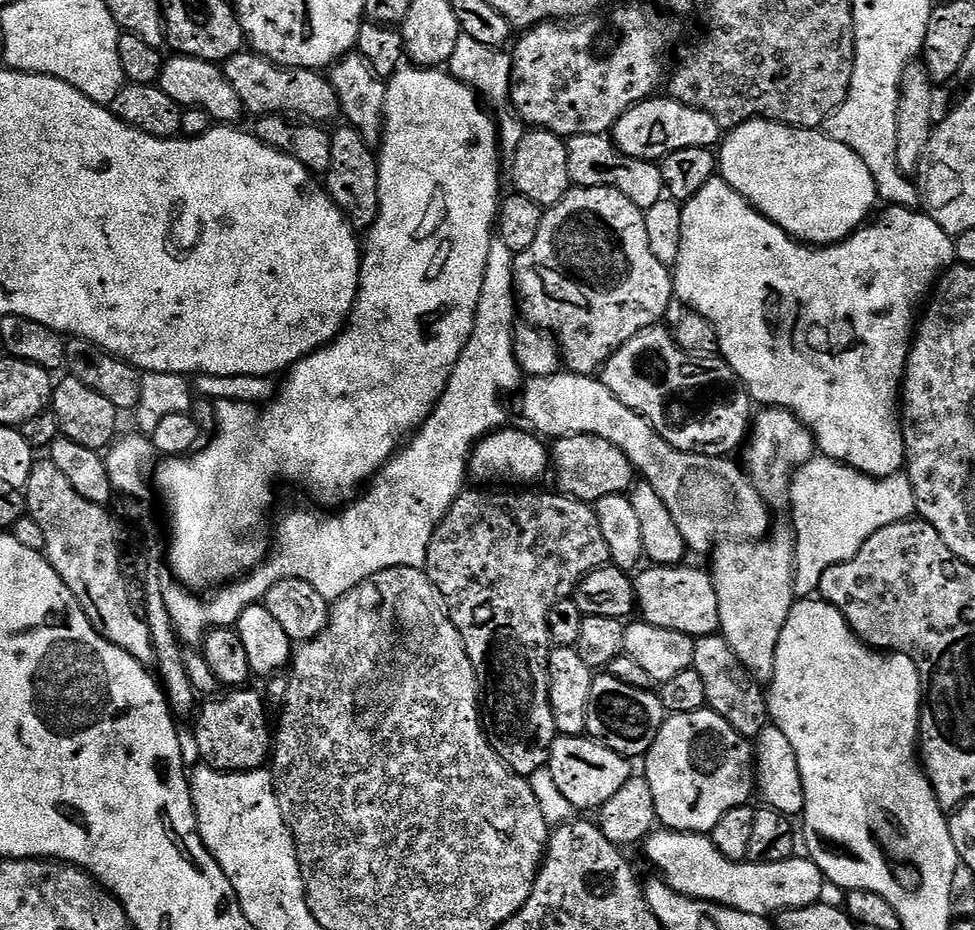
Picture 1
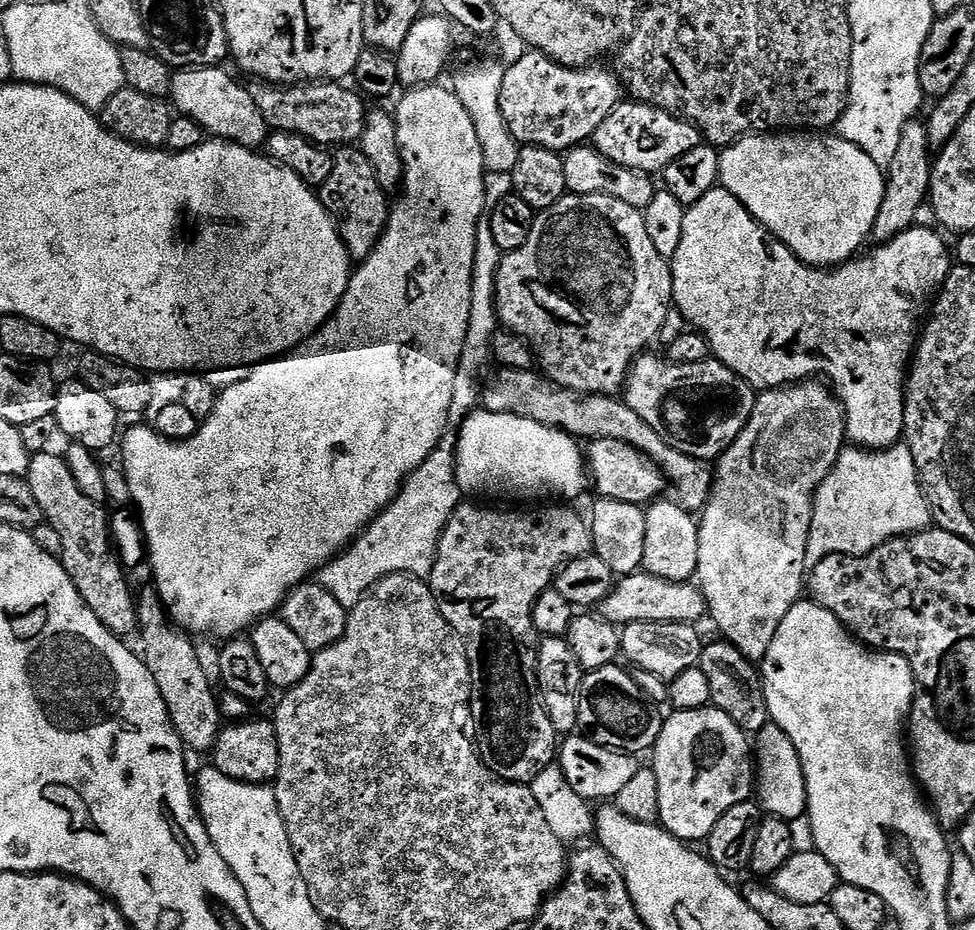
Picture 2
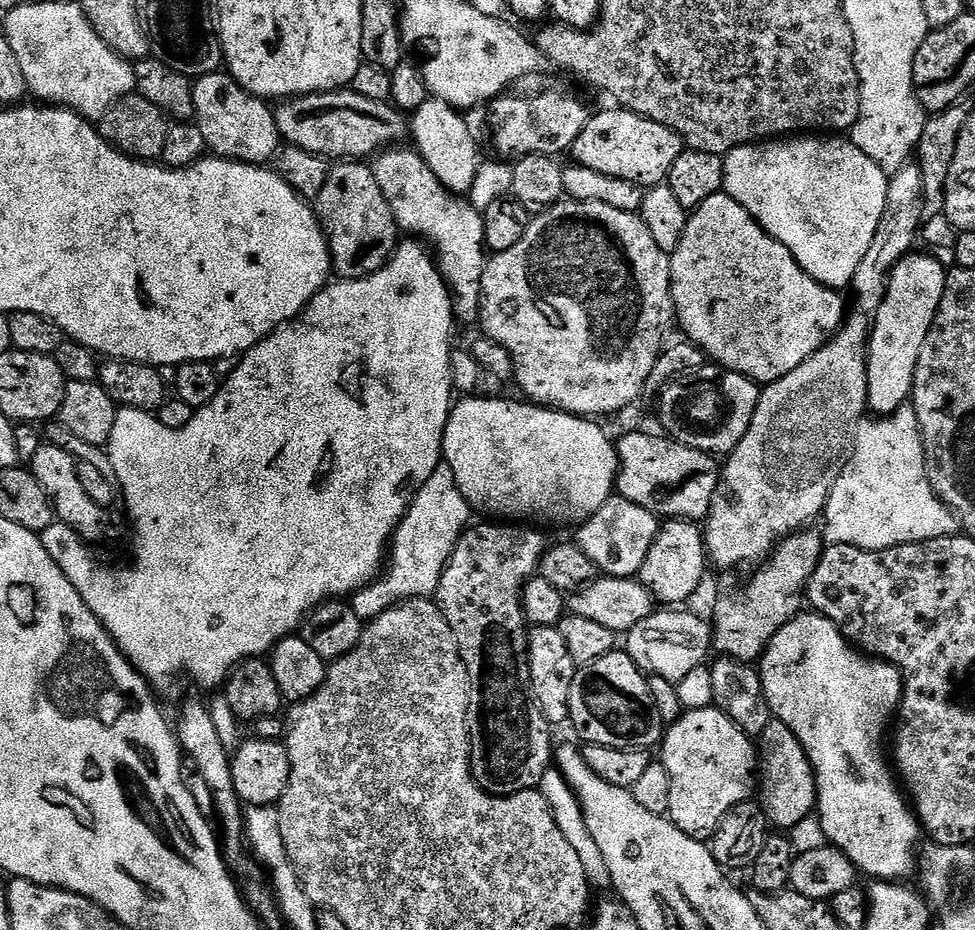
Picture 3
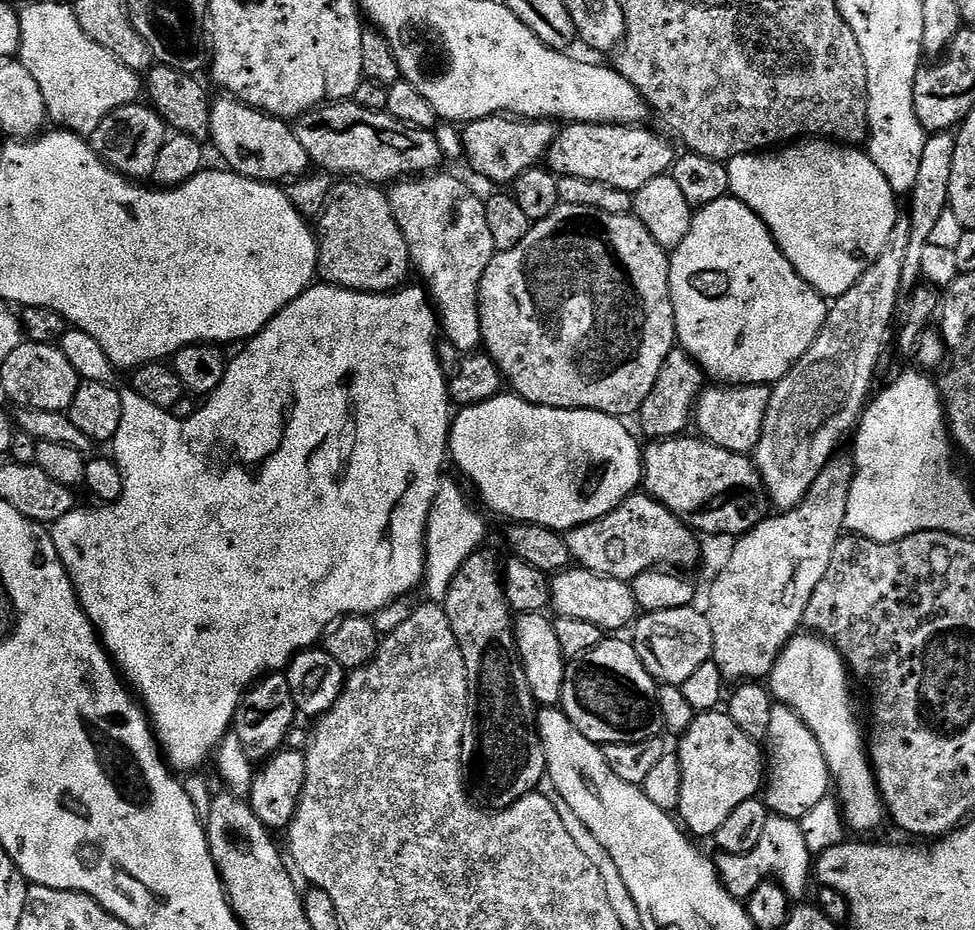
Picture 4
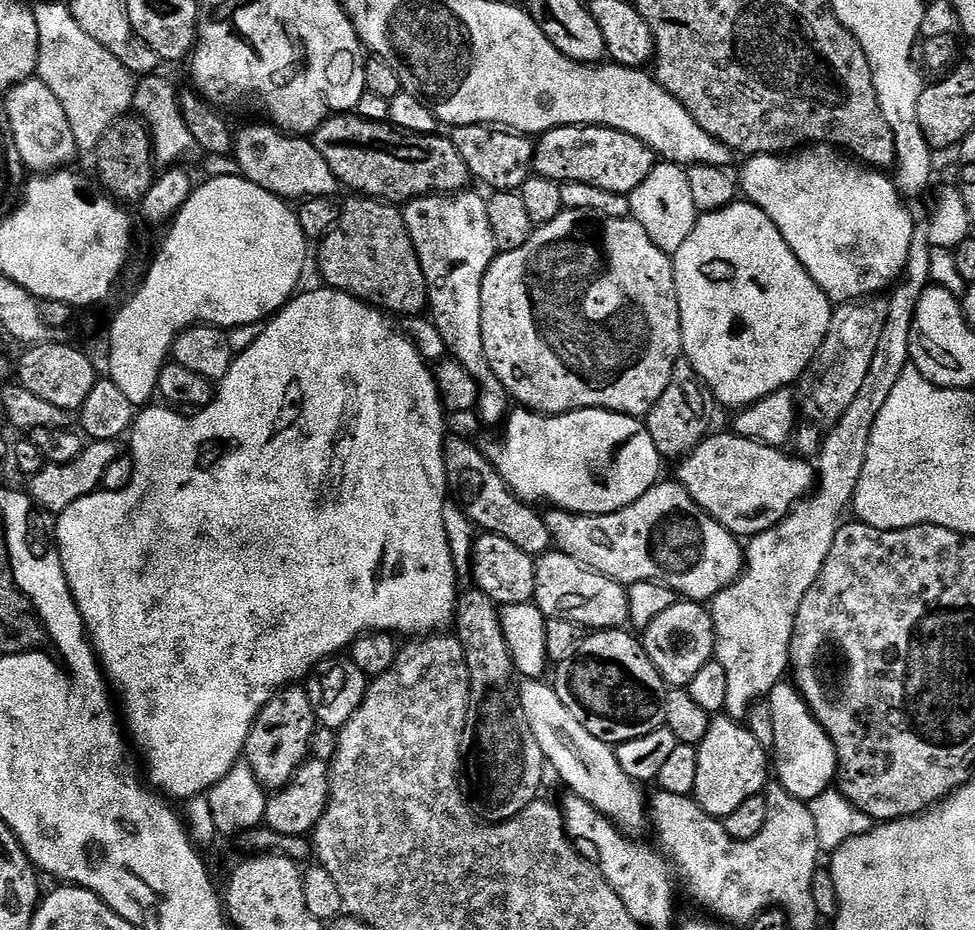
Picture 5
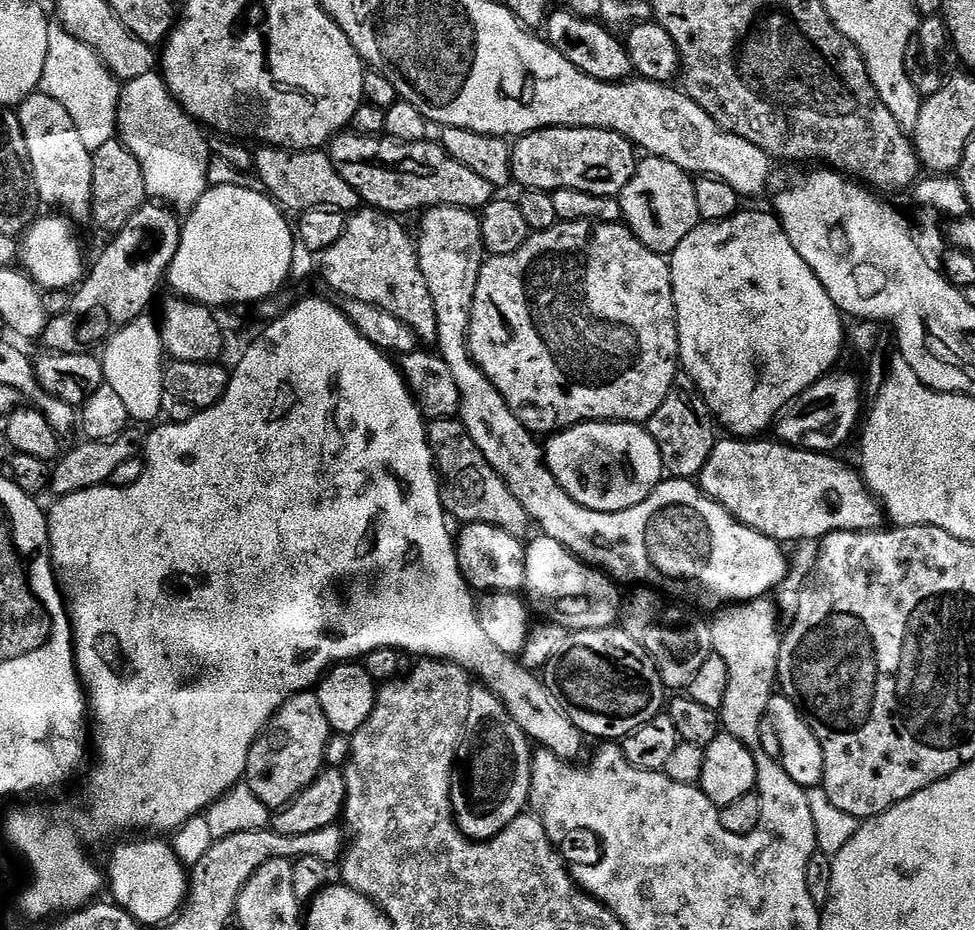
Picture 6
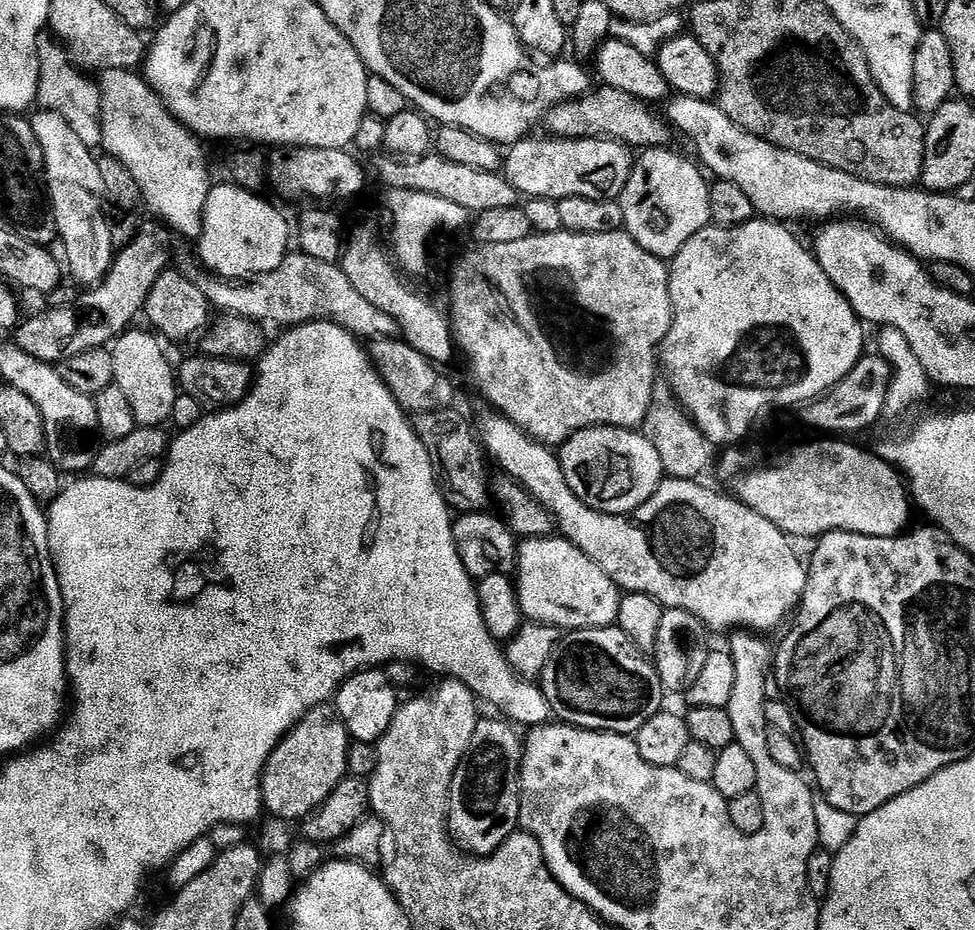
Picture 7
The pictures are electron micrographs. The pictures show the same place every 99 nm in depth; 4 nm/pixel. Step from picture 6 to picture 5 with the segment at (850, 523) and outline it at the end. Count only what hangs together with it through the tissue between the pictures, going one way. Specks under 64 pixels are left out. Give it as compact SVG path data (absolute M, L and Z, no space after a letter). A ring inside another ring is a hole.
M731 430L715 436L709 434L704 441L679 461L675 479L688 491L690 498L712 520L716 520L737 538L751 538L770 530L788 517L788 513L813 491L816 482L816 469L807 459L799 455L787 456L787 451L771 448L742 438Z

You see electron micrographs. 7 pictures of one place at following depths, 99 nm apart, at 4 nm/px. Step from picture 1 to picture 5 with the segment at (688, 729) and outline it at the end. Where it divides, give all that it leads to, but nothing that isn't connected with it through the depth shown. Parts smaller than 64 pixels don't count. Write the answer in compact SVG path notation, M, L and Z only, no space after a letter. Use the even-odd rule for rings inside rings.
M731 718L713 719L712 725L706 730L706 736L702 738L702 742L696 748L696 754L698 758L698 778L694 781L694 799L707 816L717 818L728 816L741 802L746 802L746 798L761 795L769 783L769 753L760 745L758 738L754 738L754 734L750 734L747 726Z

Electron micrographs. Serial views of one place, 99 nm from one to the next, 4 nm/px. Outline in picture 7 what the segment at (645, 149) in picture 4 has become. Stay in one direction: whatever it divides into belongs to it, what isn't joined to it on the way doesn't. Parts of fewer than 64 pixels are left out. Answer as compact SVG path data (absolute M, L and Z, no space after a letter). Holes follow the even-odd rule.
M598 138L543 139L518 140L507 149L503 157L502 175L521 197L550 198L554 201L571 196L611 200L624 191L634 163L634 156L628 145L621 144L618 140Z

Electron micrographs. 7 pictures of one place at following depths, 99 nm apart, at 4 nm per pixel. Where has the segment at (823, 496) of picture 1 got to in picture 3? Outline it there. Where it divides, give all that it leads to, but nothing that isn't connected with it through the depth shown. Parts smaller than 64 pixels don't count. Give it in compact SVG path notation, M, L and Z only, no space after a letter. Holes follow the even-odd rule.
M905 406L891 416L872 419L876 420L865 418L860 421L850 462L828 493L828 503L824 505L822 513L822 535L825 541L877 552L903 544L921 544L934 538L957 535L955 512L941 502L940 495L932 489L932 483L928 480L924 442L915 409Z

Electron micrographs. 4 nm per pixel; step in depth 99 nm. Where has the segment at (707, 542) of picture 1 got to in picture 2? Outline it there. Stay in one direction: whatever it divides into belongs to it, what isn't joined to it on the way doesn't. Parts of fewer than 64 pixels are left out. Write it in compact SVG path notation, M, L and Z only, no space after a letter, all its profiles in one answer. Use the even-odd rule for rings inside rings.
M500 368L500 376L492 376L483 381L482 404L489 412L502 414L518 414L518 418L530 418L534 422L542 422L542 426L560 428L571 436L584 442L600 438L614 438L626 442L642 450L650 457L661 472L664 473L670 488L676 491L674 500L687 512L699 513L708 503L708 495L712 493L714 472L703 460L682 454L674 450L654 430L650 430L647 422L642 422L634 410L616 396L589 396L582 392L560 388L545 378L539 371L514 370Z

